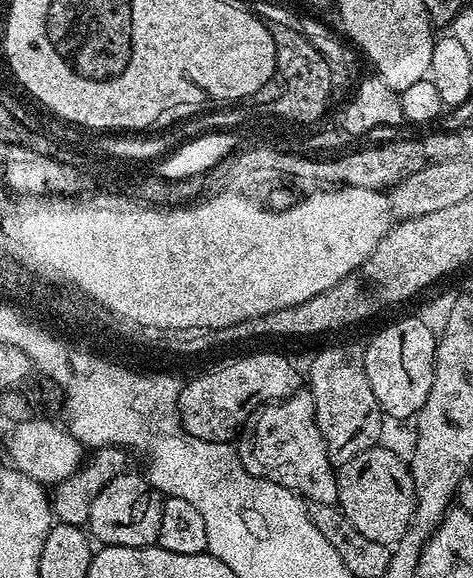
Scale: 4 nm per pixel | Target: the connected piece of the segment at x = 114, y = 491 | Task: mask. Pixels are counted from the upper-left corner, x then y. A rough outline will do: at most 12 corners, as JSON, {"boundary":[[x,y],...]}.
{"boundary":[[116,475],[92,499],[95,542],[144,549],[163,498],[145,476]]}

